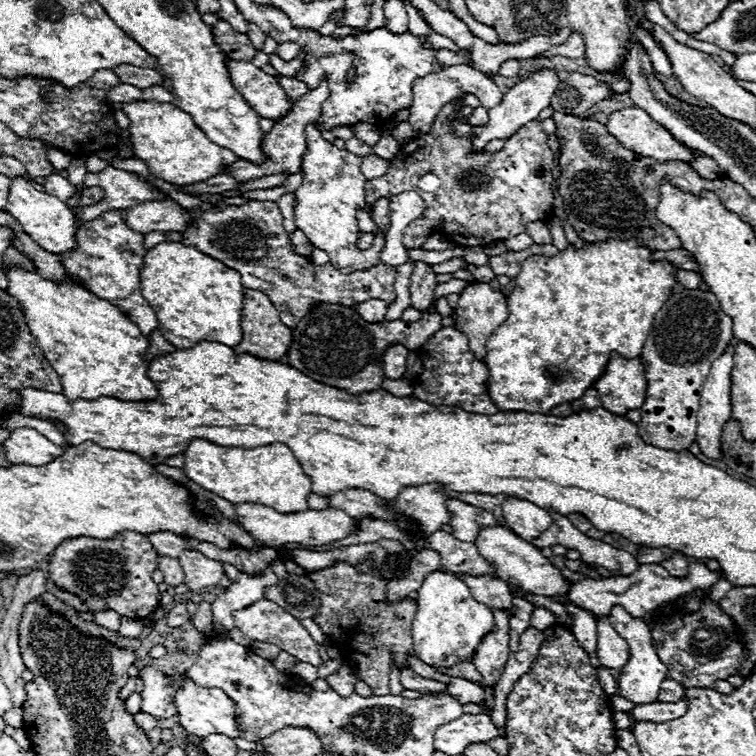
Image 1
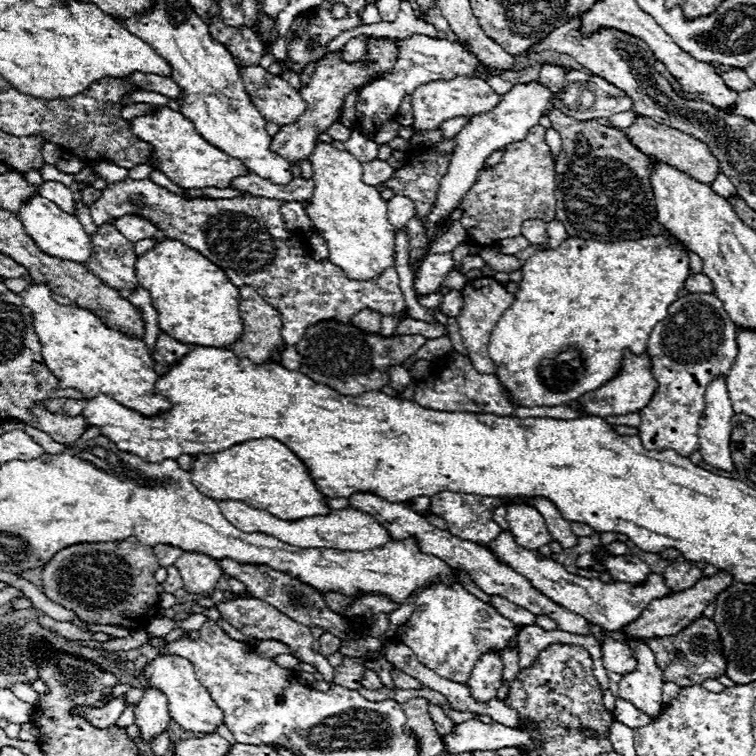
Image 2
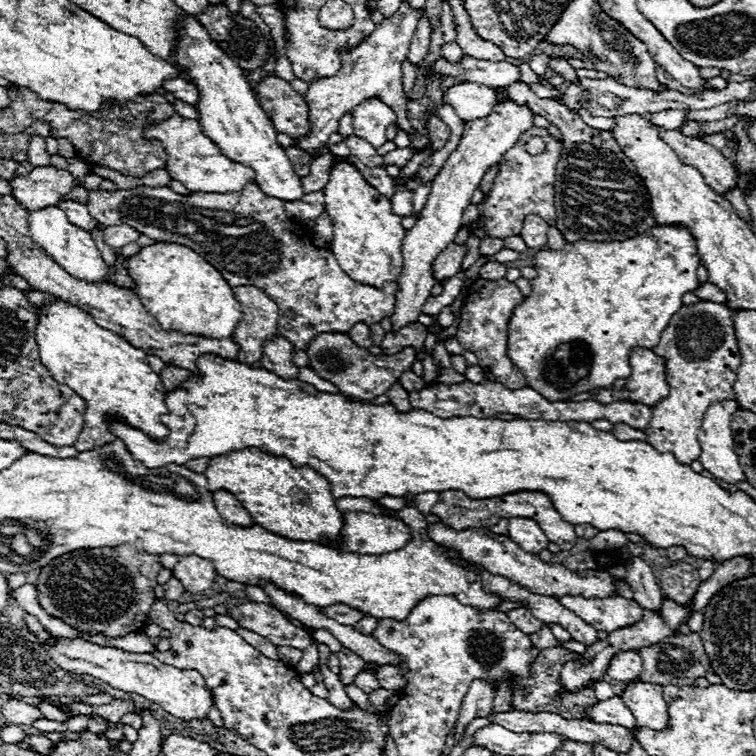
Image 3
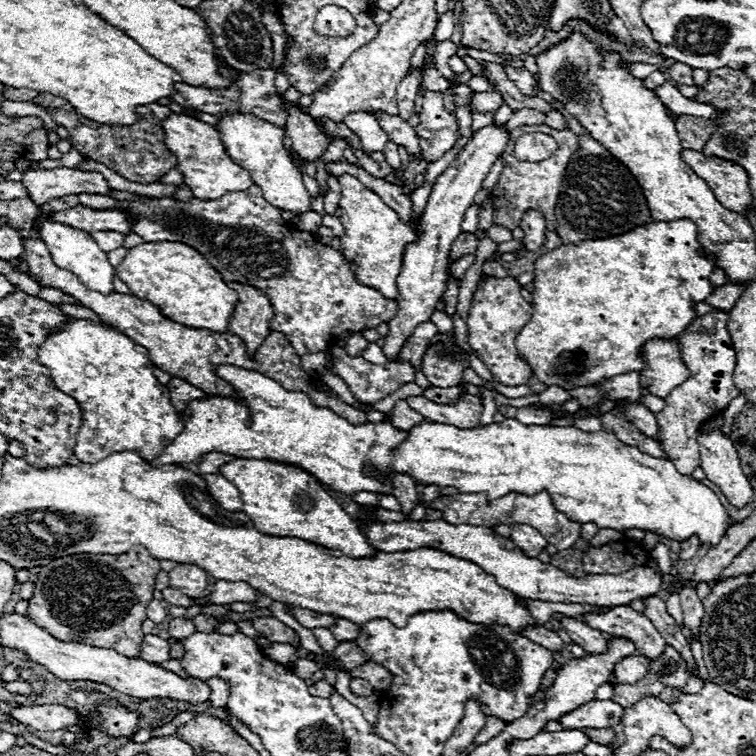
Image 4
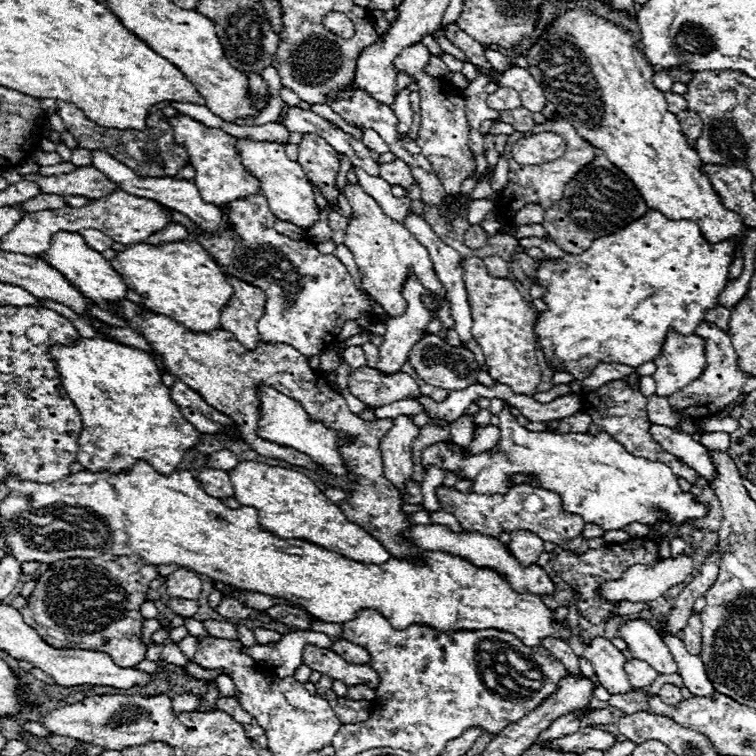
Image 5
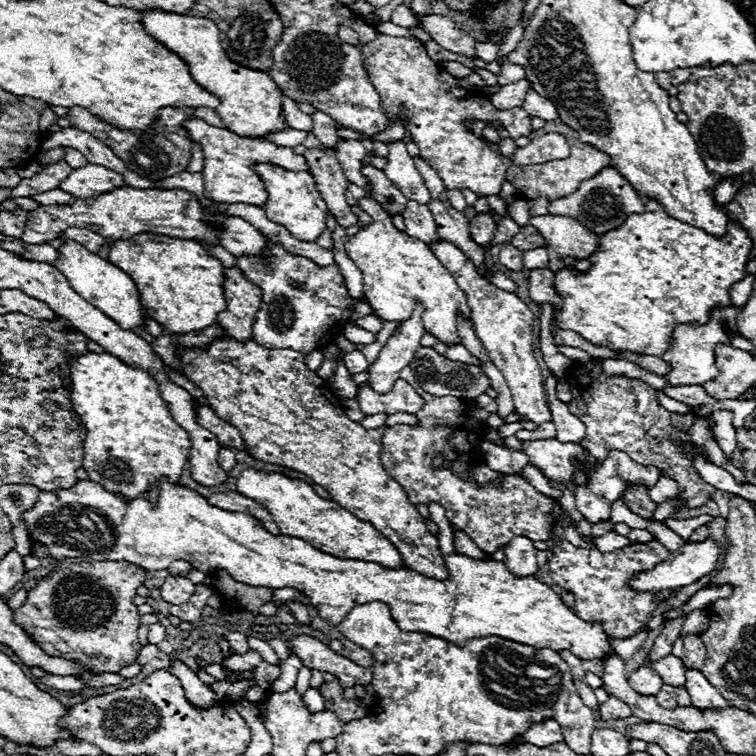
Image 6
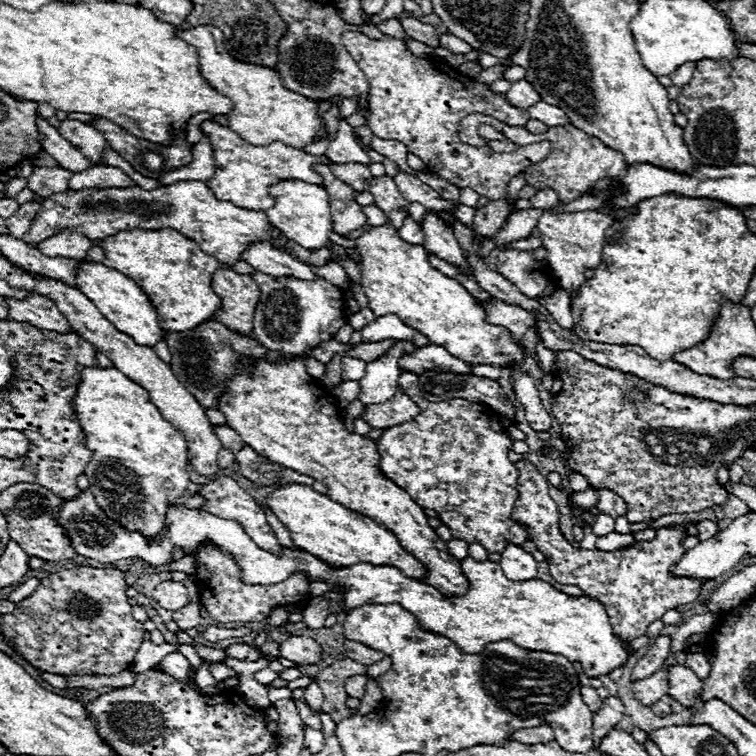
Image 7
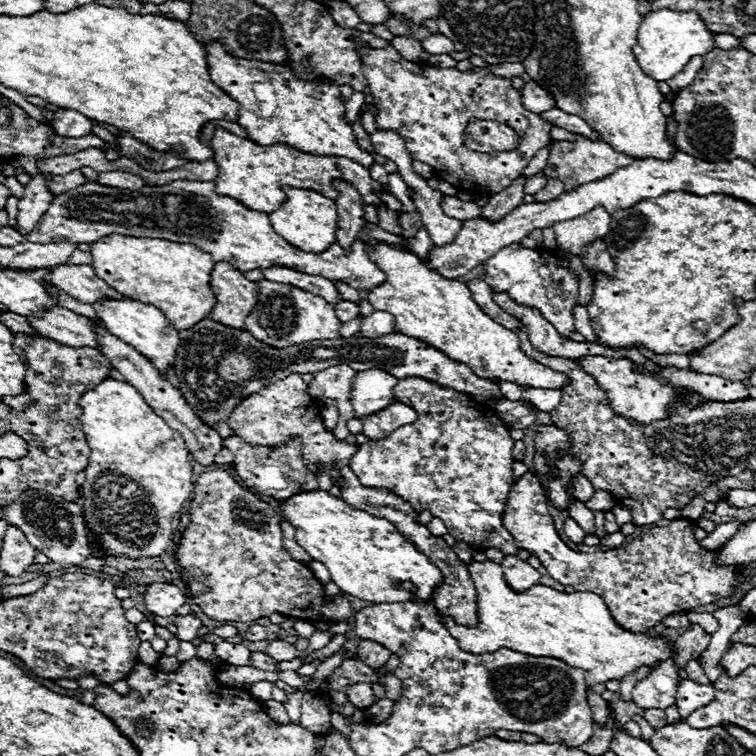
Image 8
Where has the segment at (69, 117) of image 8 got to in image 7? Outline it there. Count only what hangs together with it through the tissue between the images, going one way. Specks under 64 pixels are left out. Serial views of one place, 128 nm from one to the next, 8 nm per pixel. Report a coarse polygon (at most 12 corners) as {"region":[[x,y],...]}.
{"region":[[80,120],[60,122],[58,132],[92,164],[104,164],[106,140]]}

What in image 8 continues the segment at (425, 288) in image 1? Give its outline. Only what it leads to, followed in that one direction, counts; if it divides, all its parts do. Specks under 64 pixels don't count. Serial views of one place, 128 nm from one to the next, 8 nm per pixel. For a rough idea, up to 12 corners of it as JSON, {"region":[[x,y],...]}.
{"region":[[524,178],[490,196],[482,218],[498,222],[524,198]]}

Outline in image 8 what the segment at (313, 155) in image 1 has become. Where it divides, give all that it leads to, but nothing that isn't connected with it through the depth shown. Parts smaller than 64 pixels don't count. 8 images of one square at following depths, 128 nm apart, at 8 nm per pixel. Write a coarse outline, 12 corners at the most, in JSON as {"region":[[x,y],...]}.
{"region":[[386,242],[366,300],[474,374],[562,388],[462,282]]}

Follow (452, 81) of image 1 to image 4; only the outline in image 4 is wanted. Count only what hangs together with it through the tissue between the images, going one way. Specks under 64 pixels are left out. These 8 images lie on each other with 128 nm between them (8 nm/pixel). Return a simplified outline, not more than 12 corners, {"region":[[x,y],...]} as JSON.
{"region":[[498,92],[470,94],[470,112],[496,112],[504,100]]}

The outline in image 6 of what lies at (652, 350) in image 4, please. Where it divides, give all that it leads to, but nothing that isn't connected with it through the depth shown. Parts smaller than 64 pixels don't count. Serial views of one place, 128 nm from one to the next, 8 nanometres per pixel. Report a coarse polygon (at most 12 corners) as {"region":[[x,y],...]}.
{"region":[[714,308],[702,326],[676,326],[662,356],[670,386],[716,376],[714,348],[730,344],[740,308]]}

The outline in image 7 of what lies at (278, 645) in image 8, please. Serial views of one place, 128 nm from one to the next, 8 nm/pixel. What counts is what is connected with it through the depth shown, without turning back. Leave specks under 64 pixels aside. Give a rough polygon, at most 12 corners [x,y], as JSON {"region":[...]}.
{"region":[[290,636],[280,654],[296,664],[316,664],[322,648],[314,638]]}

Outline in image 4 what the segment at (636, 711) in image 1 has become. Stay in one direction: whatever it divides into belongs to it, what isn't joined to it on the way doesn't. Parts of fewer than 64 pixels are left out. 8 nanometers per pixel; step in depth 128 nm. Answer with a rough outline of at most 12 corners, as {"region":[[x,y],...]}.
{"region":[[592,700],[560,718],[564,728],[610,728],[624,708]]}

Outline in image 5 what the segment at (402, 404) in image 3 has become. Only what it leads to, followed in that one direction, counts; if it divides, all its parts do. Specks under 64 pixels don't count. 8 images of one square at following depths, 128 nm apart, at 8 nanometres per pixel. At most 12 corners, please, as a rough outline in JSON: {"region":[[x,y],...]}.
{"region":[[400,414],[382,438],[384,476],[404,494],[420,428]]}

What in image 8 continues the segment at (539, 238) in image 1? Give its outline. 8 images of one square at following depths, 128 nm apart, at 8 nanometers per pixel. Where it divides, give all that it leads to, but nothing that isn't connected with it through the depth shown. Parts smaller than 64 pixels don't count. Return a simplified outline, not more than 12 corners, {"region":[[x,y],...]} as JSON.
{"region":[[548,180],[546,186],[534,194],[536,202],[556,200],[564,194],[558,180]]}

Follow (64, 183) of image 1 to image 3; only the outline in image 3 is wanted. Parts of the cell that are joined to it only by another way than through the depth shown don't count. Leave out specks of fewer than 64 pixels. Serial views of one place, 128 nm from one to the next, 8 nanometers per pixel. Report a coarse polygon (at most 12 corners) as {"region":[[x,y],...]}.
{"region":[[58,200],[74,226],[92,228],[98,224],[88,214],[86,204]]}

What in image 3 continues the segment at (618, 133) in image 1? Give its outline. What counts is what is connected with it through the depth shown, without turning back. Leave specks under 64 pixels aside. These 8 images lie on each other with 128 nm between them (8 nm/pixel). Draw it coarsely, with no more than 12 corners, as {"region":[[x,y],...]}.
{"region":[[660,126],[660,138],[718,194],[734,166],[710,144]]}

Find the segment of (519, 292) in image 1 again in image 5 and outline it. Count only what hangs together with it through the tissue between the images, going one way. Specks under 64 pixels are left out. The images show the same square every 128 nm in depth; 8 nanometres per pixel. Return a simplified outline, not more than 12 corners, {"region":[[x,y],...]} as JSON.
{"region":[[650,210],[536,276],[554,372],[692,334],[736,240]]}

